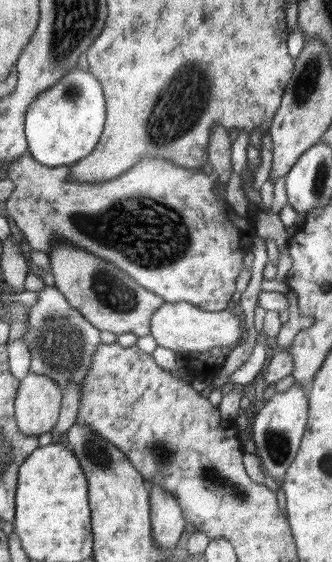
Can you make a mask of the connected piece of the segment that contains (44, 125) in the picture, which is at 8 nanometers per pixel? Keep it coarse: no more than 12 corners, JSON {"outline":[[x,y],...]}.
{"outline":[[80,68],[30,104],[31,157],[69,168],[99,143],[100,82]]}

